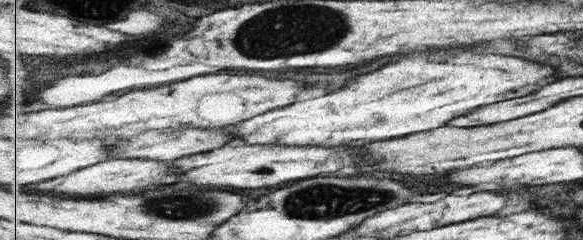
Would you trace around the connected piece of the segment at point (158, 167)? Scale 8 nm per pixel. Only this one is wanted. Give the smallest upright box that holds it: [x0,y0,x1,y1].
[23,158,175,199]

